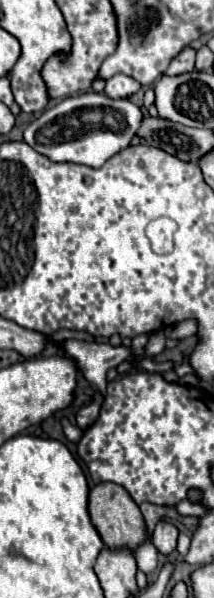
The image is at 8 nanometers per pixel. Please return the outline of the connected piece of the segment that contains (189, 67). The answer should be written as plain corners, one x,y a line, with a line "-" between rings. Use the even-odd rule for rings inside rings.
185,47
167,67
165,75
183,75
183,73
189,73
195,69
195,51

